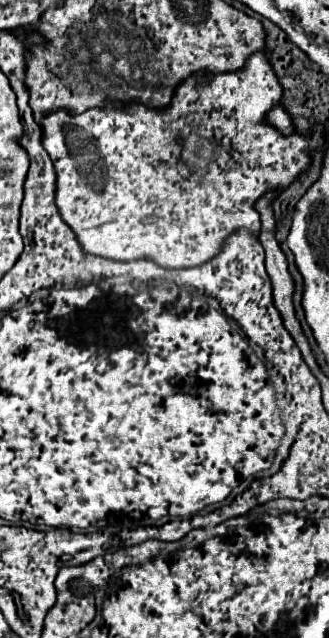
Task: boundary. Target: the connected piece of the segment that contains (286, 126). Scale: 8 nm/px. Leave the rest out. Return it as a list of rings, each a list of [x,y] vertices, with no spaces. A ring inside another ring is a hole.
[[[275,106],[271,108],[267,114],[265,114],[265,122],[277,130],[281,130],[281,134],[291,134],[293,132],[293,122],[289,118],[289,114],[281,108],[281,106]]]

